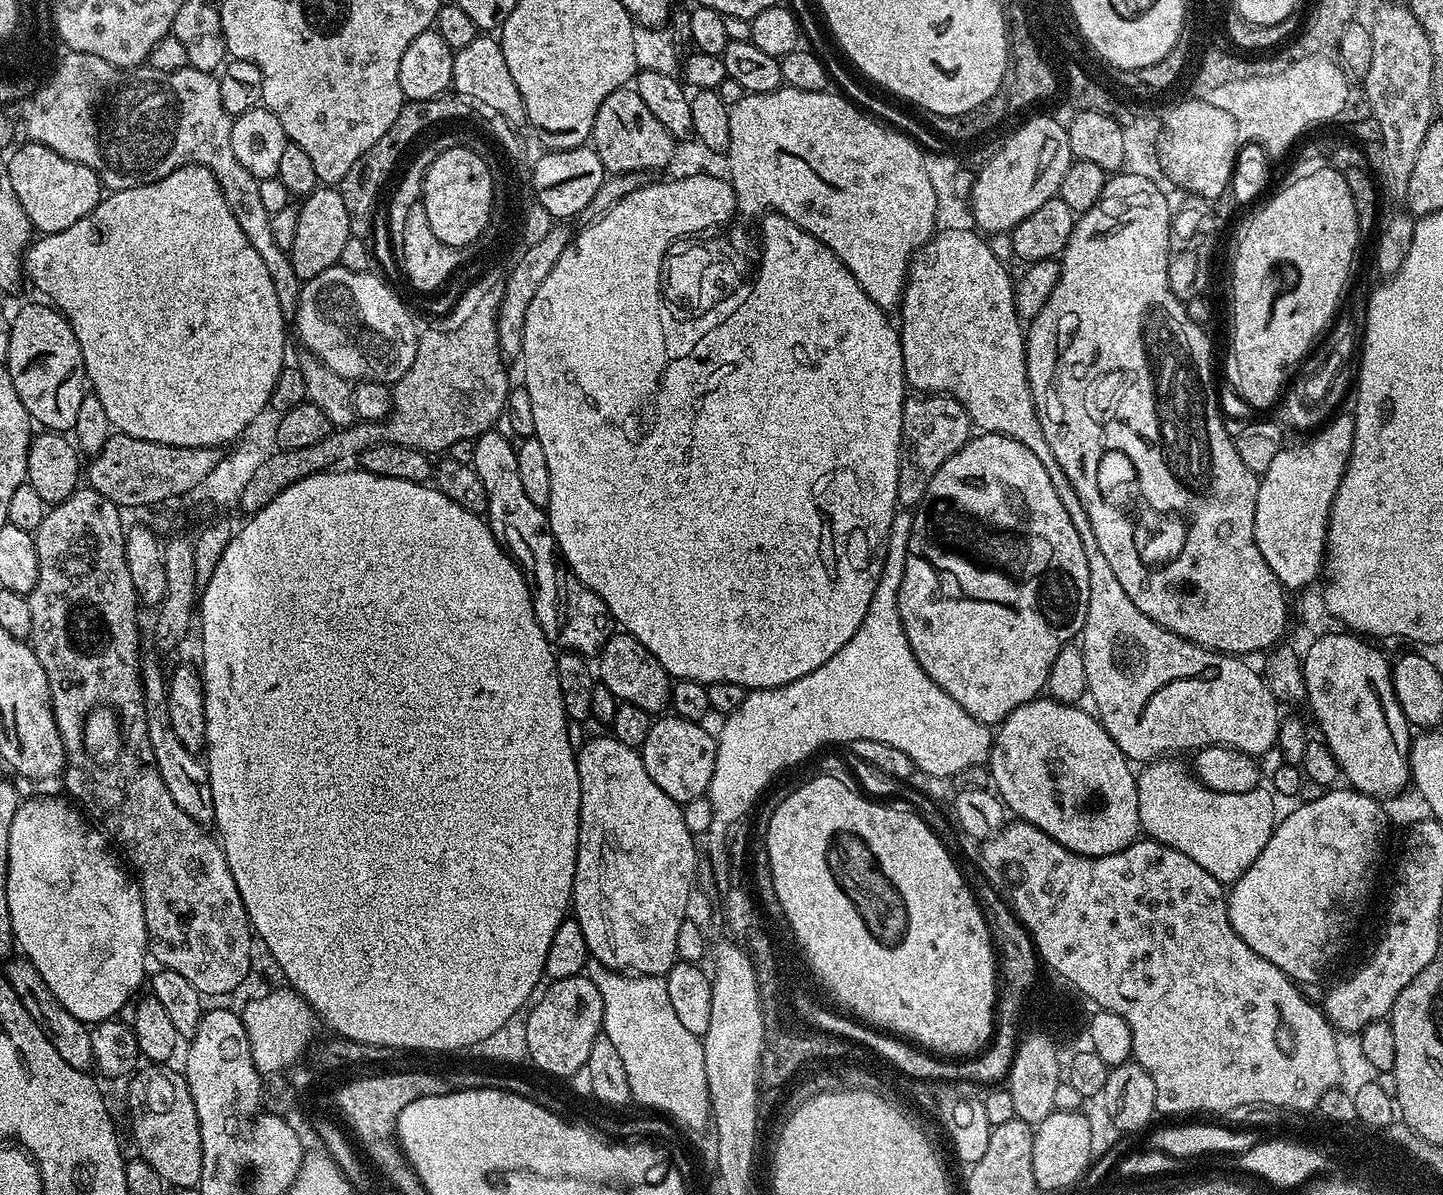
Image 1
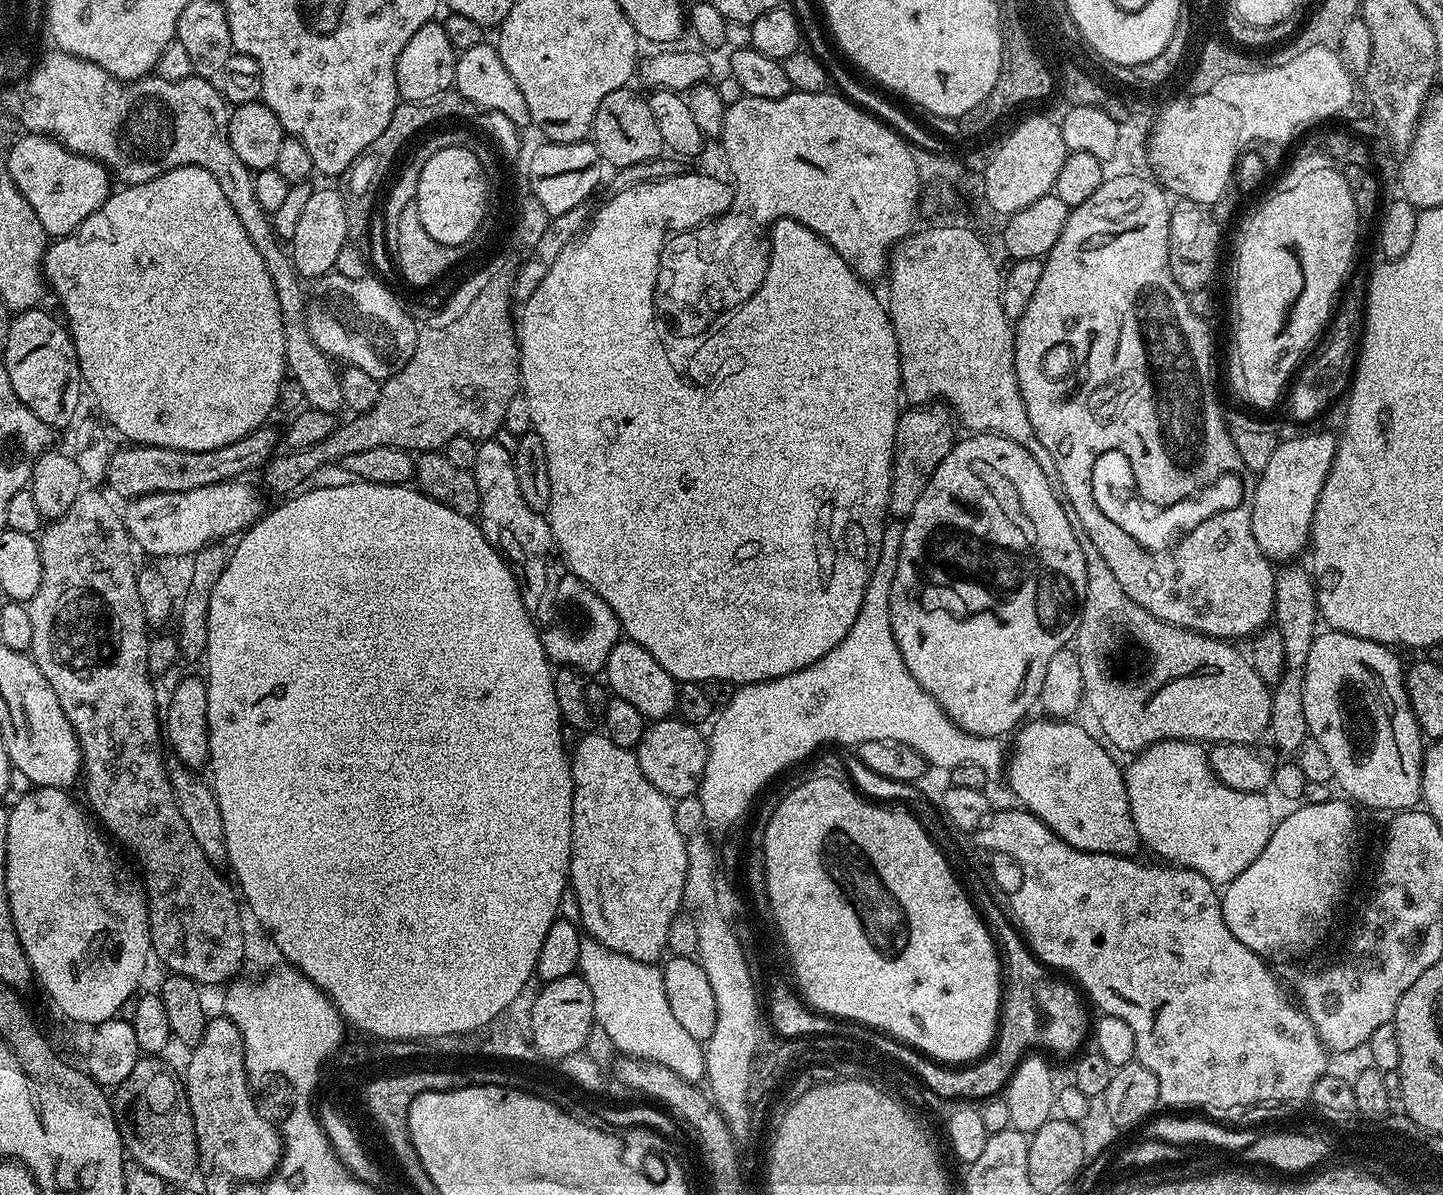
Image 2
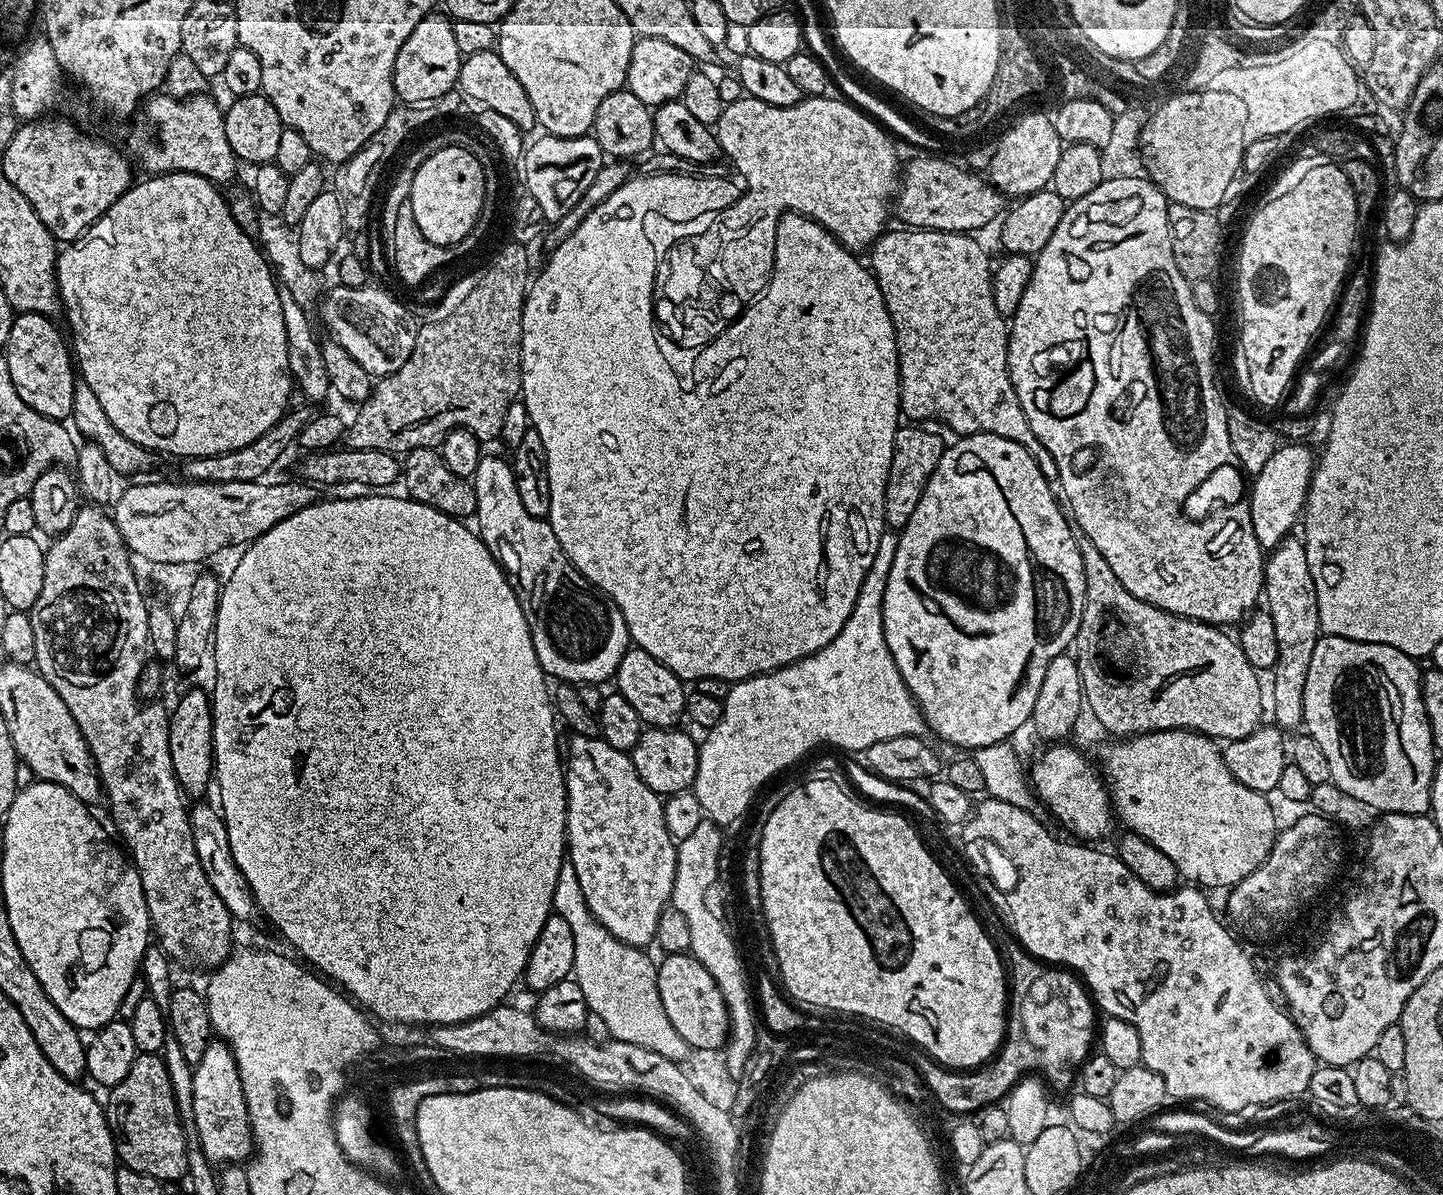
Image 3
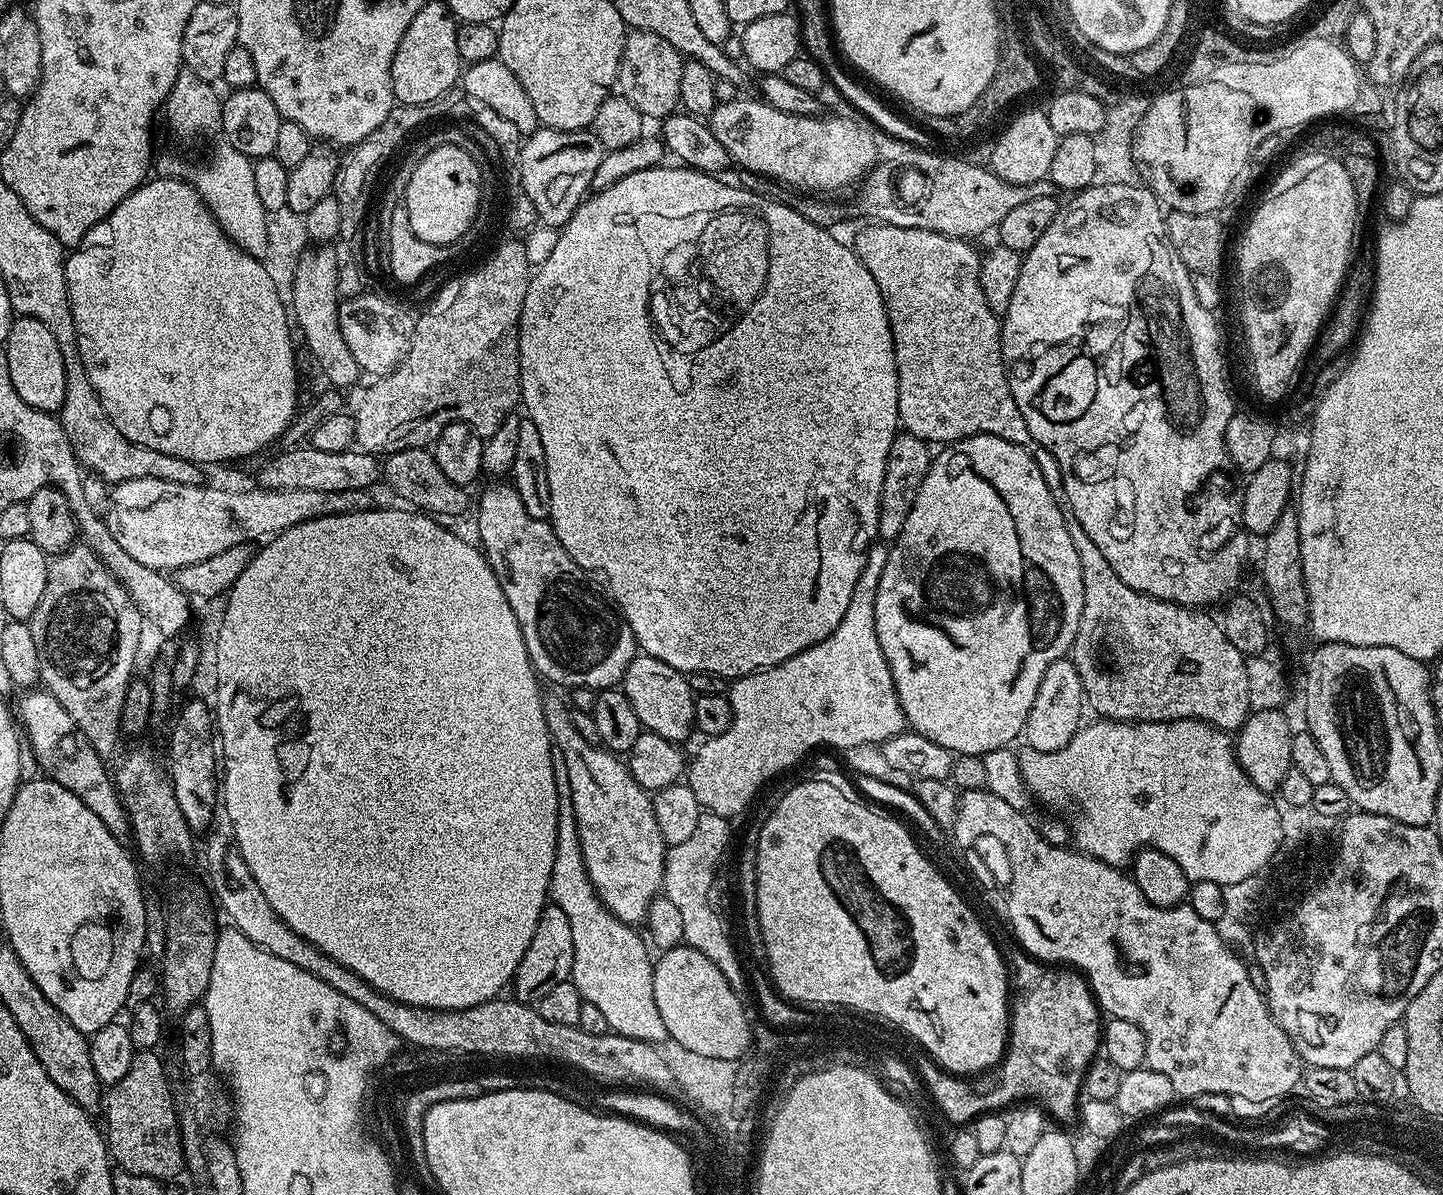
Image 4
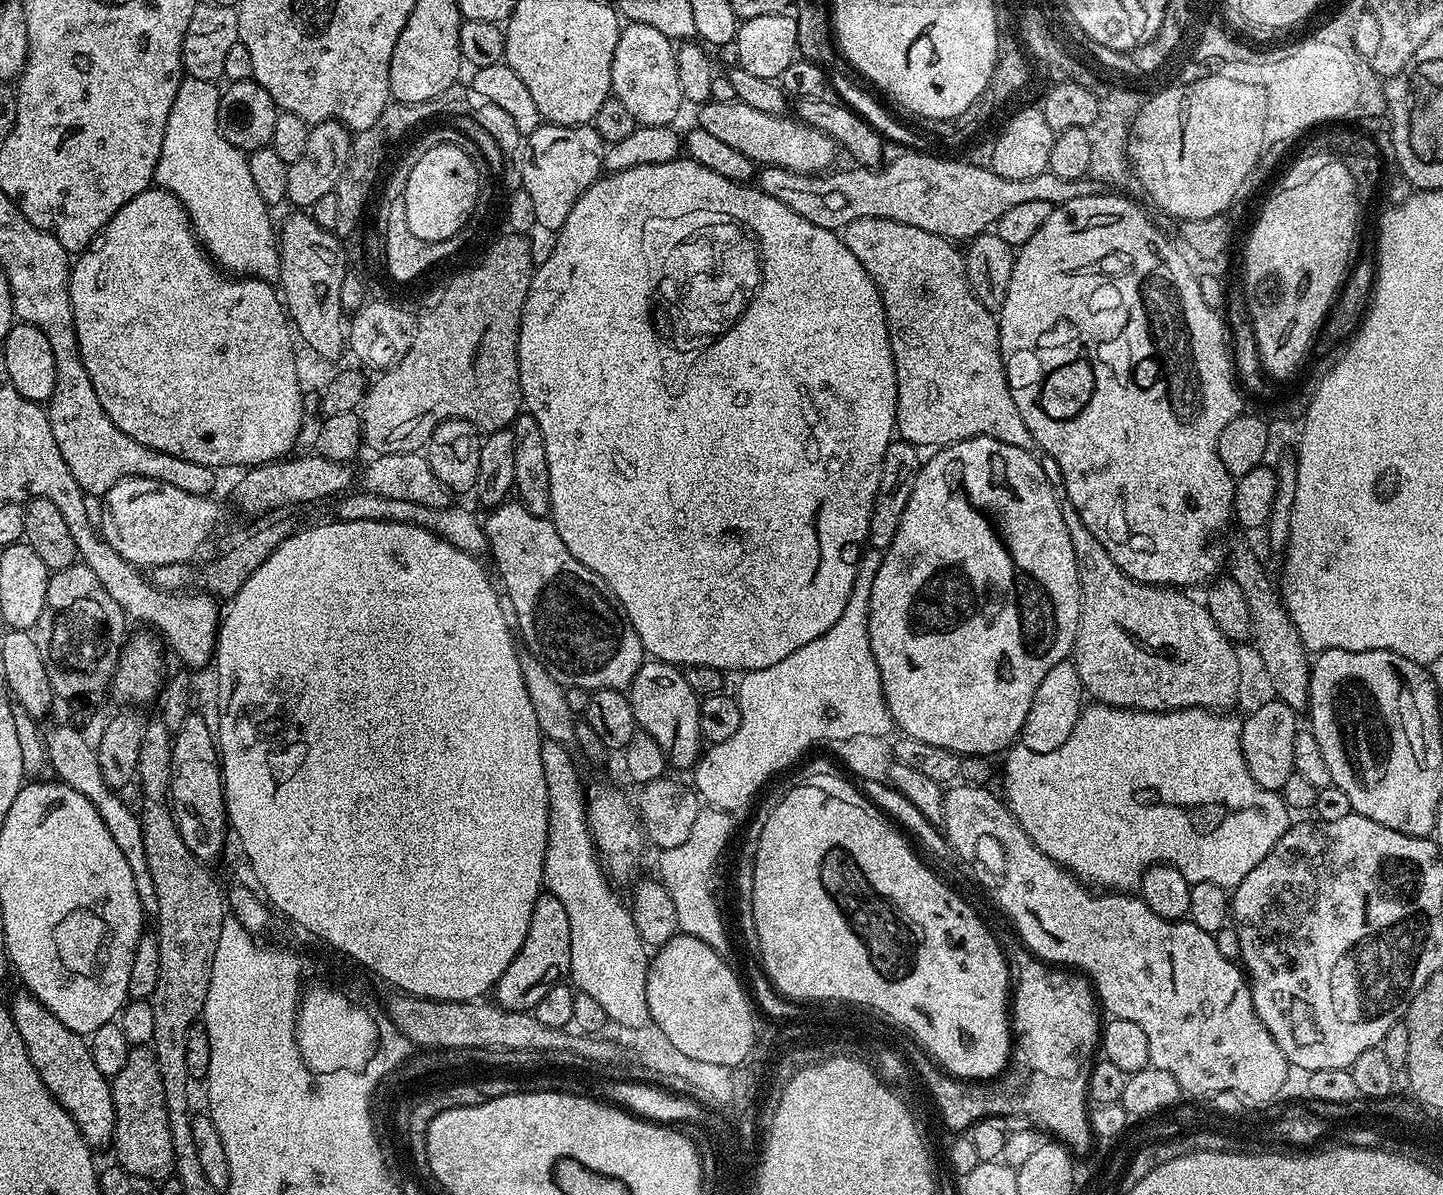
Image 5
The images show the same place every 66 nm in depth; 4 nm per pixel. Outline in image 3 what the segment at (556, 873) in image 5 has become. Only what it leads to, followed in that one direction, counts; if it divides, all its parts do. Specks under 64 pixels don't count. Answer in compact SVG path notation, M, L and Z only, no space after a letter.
M567 862L558 874L558 886L554 886L552 910L555 915L566 918L570 925L574 934L572 976L578 986L582 986L588 1011L598 1014L598 1018L606 1022L612 1039L657 1051L670 1060L683 1061L690 1049L682 1034L670 1026L666 1010L662 1010L662 998L658 994L656 981L657 961L652 961L645 949L635 948L614 938L614 934L610 934L610 930L606 930L606 926L602 926L594 914L590 914L586 898L582 896L582 886L578 886L578 874L574 874L574 866Z

